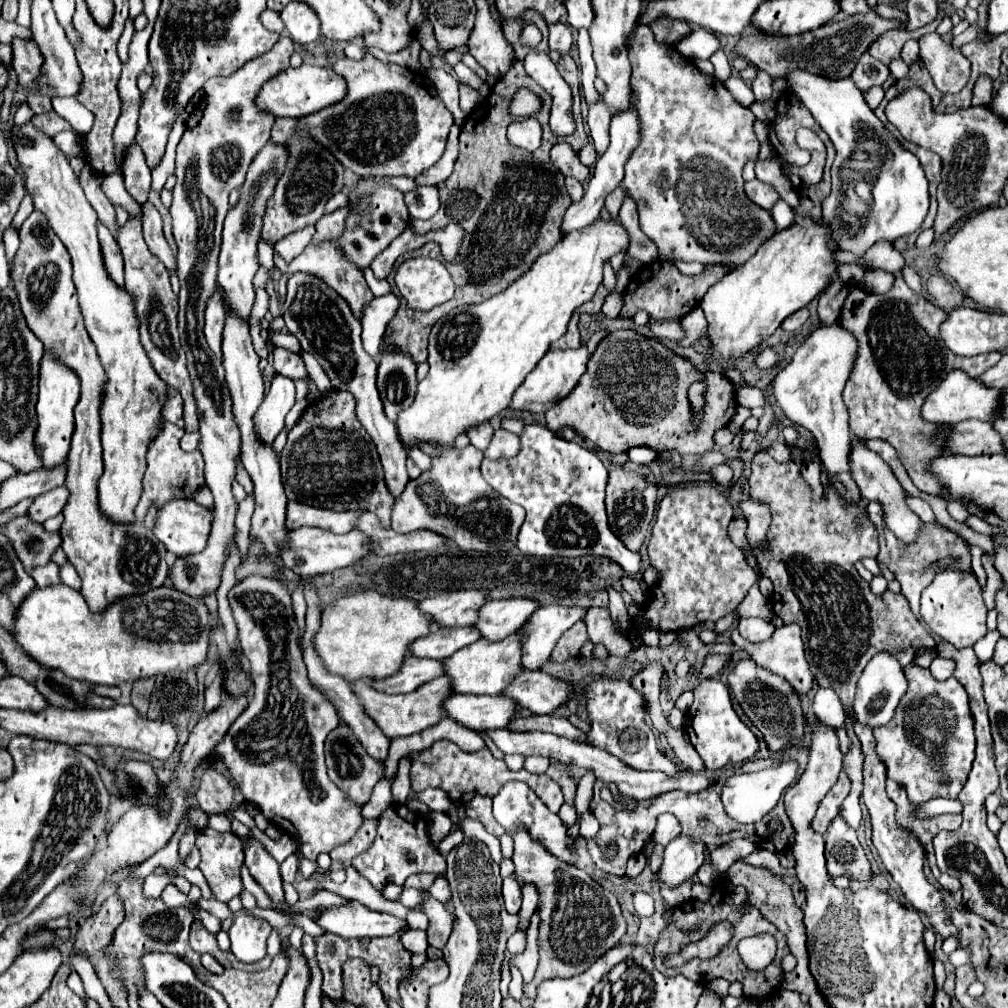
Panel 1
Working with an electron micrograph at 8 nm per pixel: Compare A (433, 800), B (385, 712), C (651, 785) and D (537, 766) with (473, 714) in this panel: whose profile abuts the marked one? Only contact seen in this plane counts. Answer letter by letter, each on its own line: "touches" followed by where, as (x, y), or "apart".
A: apart
B: touches (444, 705)
C: touches (497, 729)
D: apart

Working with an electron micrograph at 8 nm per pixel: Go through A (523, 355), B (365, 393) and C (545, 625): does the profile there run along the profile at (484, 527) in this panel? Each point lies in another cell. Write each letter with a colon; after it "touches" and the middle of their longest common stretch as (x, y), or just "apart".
A: touches (442, 443)
B: touches (403, 489)
C: apart

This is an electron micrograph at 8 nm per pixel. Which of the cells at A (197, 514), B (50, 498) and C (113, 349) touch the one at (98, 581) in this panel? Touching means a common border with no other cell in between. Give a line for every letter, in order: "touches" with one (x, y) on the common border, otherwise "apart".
A: touches (160, 540)
B: touches (67, 499)
C: touches (99, 362)

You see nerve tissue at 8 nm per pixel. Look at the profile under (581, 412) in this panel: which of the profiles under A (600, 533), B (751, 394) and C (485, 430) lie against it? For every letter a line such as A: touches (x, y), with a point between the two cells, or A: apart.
A: touches (550, 429)
B: touches (735, 396)
C: apart

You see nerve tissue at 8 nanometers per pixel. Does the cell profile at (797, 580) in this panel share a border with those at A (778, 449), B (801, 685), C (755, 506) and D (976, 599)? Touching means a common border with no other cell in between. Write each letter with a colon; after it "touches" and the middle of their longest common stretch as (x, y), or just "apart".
A: touches (776, 459)
B: touches (804, 650)
C: touches (769, 525)
D: touches (926, 627)

